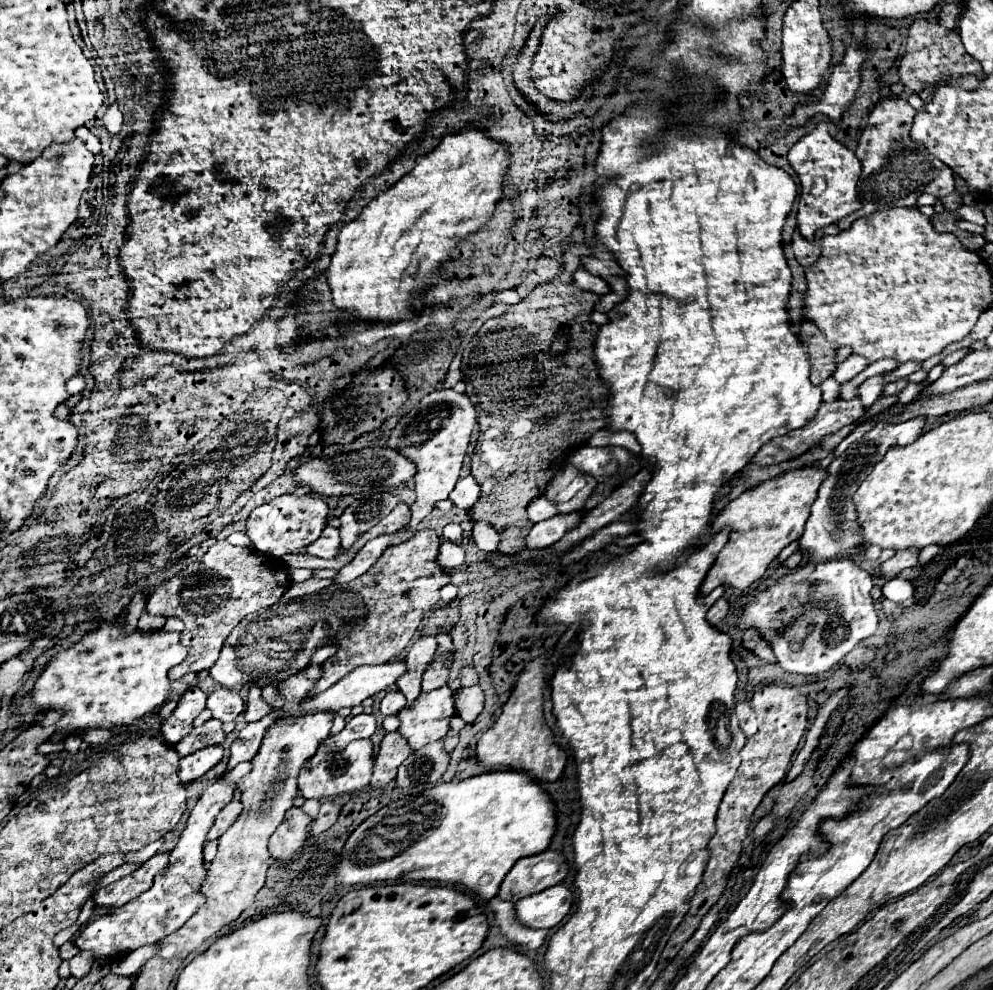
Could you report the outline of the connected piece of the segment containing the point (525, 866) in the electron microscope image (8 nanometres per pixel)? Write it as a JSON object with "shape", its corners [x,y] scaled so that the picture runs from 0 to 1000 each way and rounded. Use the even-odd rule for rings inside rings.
{"shape":[[[551,859],[551,861],[539,863],[539,865],[531,865],[531,867],[525,867],[525,869],[519,871],[515,881],[505,891],[501,907],[513,909],[513,911],[521,911],[523,907],[541,903],[541,901],[545,901],[545,899],[549,899],[549,897],[553,897],[557,893],[563,893],[569,885],[571,885],[571,873],[569,873],[569,867],[563,861]],[[545,869],[559,869],[559,871],[563,871],[563,879],[561,879],[561,883],[551,885],[547,889],[537,889],[533,885],[533,879],[535,879],[537,873],[541,873]]]}

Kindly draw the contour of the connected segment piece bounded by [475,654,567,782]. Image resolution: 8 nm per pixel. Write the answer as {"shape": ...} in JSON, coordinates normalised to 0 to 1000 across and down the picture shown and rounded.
{"shape":[[[555,661],[539,665],[525,679],[513,707],[507,711],[507,717],[498,731],[486,739],[480,749],[480,770],[486,774],[509,774],[515,778],[533,780],[545,790],[559,790],[569,774],[569,760],[557,756],[557,739],[549,731],[547,723],[547,689],[551,685],[549,671],[555,669]]]}

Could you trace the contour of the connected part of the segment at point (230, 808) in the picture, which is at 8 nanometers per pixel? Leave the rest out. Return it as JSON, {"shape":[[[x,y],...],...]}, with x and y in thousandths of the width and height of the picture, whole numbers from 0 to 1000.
{"shape":[[[235,806],[221,822],[219,822],[219,826],[217,826],[217,832],[215,832],[215,836],[210,838],[210,842],[208,842],[208,846],[210,848],[217,848],[217,846],[221,846],[235,830],[237,830],[237,826],[241,824],[241,820],[243,820],[243,810],[239,808],[239,806]]]}

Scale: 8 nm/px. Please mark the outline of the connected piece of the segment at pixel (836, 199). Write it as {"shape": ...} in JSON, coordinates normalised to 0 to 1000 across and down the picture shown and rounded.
{"shape":[[[823,127],[819,133],[811,135],[805,143],[801,143],[793,160],[807,184],[805,212],[803,212],[803,232],[807,234],[807,238],[817,242],[825,230],[841,226],[849,218],[867,210],[861,192],[867,174],[865,160],[861,158],[861,154],[857,154],[845,141],[841,141],[835,135],[833,127]]]}

